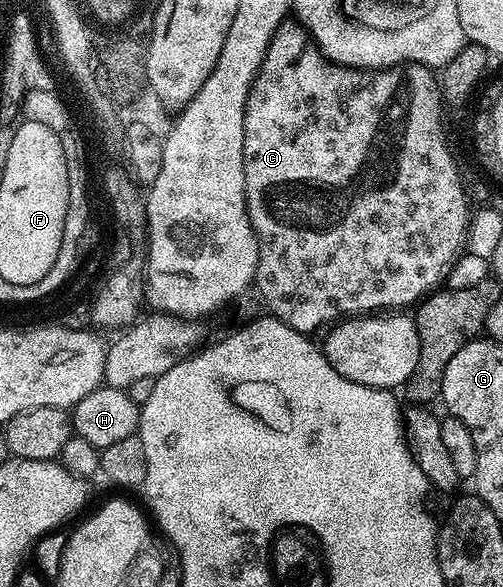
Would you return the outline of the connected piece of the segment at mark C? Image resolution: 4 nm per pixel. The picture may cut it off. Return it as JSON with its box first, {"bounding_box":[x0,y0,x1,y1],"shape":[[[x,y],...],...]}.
{"bounding_box":[244,23,470,335],"shape":[[[285,23],[276,32],[246,99],[244,194],[248,204],[248,218],[258,239],[255,292],[260,292],[260,297],[268,308],[265,310],[271,316],[286,323],[294,331],[312,335],[315,334],[315,329],[323,330],[341,315],[368,315],[373,311],[392,311],[395,310],[392,309],[395,305],[411,306],[433,292],[447,278],[453,261],[465,244],[470,208],[468,209],[466,193],[456,185],[448,154],[443,153],[438,143],[436,109],[440,91],[433,70],[423,65],[403,64],[371,73],[331,64],[316,51],[302,54],[296,61],[295,28],[297,29],[295,24]]]}

